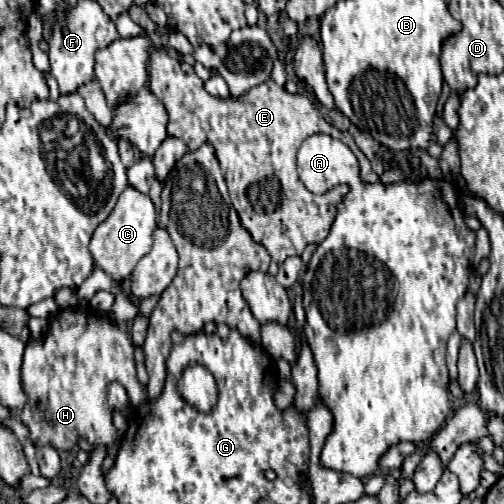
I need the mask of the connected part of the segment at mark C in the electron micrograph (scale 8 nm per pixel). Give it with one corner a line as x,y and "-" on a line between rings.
126,187
122,195
118,197
118,203
114,205
112,213
102,221
90,243
88,251
92,253
94,267
108,273
116,283
122,283
128,279
136,267
136,263
152,249
152,235
156,231
156,209
148,195
142,195
140,191

